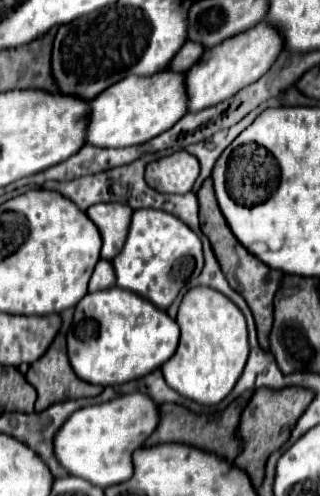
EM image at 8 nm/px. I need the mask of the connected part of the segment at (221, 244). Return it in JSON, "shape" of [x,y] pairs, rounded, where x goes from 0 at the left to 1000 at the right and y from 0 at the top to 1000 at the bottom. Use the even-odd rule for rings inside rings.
{"shape":[[[647,361],[634,369],[634,377],[622,381],[616,389],[622,397],[622,442],[628,442],[628,466],[647,474],[647,482],[659,486],[659,498],[666,498],[666,510],[691,534],[691,546],[703,550],[716,575],[747,587],[747,595],[759,595],[759,603],[772,607],[772,615],[784,619],[791,627],[791,639],[797,639],[797,655],[803,655],[803,675],[809,675],[809,696],[822,708],[841,708],[841,671],[847,671],[847,659],[853,659],[853,599],[878,575],[878,563],[884,563],[884,550],[878,546],[859,546],[859,542],[841,542],[828,530],[816,530],[797,514],[784,514],[747,486],[741,478],[722,470],[697,429],[684,425],[684,413],[678,413],[678,401],[672,401],[672,389],[666,389],[666,373],[659,373],[659,361]]]}

